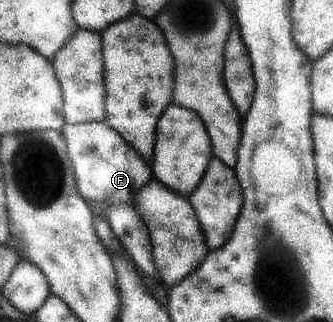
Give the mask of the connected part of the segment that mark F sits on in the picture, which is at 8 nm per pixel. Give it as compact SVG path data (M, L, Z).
M107 120L91 123L67 123L63 130L68 150L75 166L81 195L94 208L96 215L110 221L127 252L134 258L142 274L158 279L153 261L153 243L149 227L137 206L142 187L153 176L151 162L140 154Z

